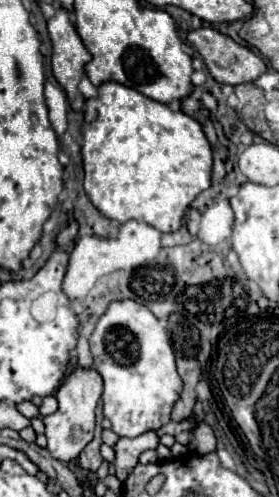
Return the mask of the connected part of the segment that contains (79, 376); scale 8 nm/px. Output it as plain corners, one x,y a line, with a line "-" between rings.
75,366
73,372
69,372
65,376
63,384
55,392
55,398
59,400
57,412
43,418
47,450
51,452
51,456
55,456
61,462
73,462
73,460
77,460
79,452
93,440
95,410
97,410
101,392
103,392
103,378
99,376
99,372
95,368

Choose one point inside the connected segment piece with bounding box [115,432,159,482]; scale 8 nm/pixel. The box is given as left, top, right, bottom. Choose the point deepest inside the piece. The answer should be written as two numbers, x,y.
127,451

